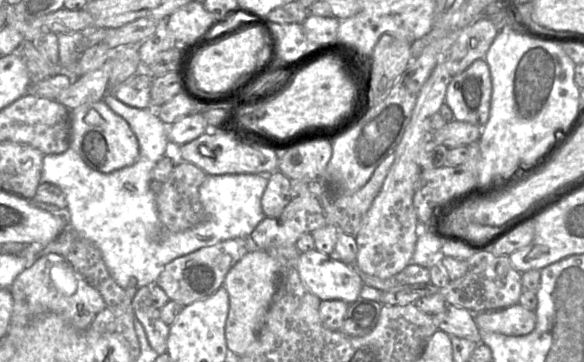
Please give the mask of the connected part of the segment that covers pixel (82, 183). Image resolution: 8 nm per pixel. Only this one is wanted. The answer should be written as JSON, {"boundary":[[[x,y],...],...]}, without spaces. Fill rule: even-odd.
{"boundary":[[[113,94],[106,95],[103,101],[128,123],[135,134],[139,145],[137,161],[131,166],[104,174],[90,168],[72,147],[61,154],[44,155],[40,182],[56,185],[64,193],[69,228],[50,243],[29,244],[16,255],[27,258],[27,267],[38,257],[50,253],[67,256],[71,228],[100,250],[112,278],[132,300],[139,288],[154,285],[172,260],[228,239],[249,237],[266,217],[261,199],[268,184],[268,176],[247,173],[207,175],[199,187],[199,198],[204,210],[203,222],[185,231],[171,232],[158,218],[156,195],[150,190],[149,182],[156,163],[162,157],[171,158],[174,165],[184,162],[180,156],[180,146],[169,141],[168,127],[159,119],[153,107],[131,107]],[[131,277],[136,279],[135,287],[130,285]]]}

